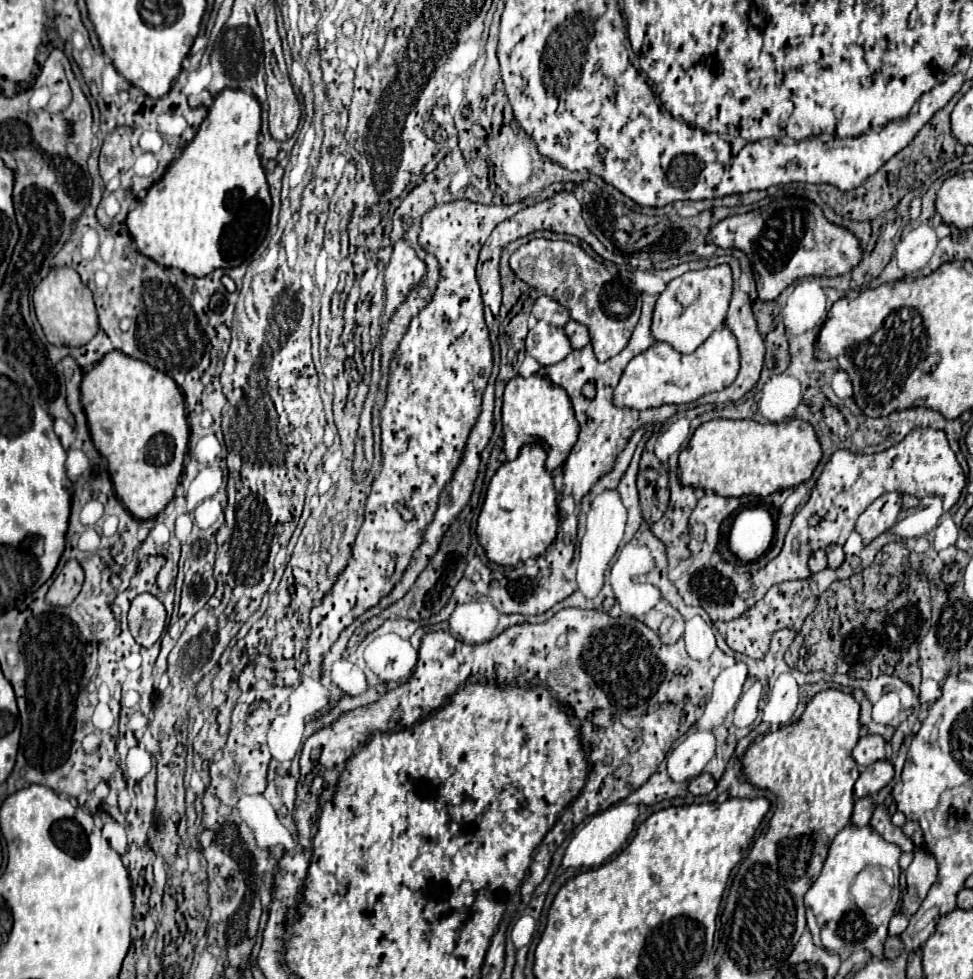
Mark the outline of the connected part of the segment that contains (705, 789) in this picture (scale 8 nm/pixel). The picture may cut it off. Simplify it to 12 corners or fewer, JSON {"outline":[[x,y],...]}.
{"outline":[[710,773],[692,779],[692,795],[708,795],[716,787]]}

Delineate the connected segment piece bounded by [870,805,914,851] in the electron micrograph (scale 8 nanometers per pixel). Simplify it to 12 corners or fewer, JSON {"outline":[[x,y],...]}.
{"outline":[[884,805],[870,819],[878,835],[902,851],[914,851],[912,841],[892,823]]}

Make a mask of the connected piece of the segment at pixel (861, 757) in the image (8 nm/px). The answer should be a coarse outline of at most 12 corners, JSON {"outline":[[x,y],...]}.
{"outline":[[864,735],[852,757],[860,765],[886,757],[886,741],[880,735]]}

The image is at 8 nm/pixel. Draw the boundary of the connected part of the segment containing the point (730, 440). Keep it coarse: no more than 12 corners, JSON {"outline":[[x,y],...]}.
{"outline":[[712,419],[680,453],[680,483],[766,497],[808,481],[814,427]]}

